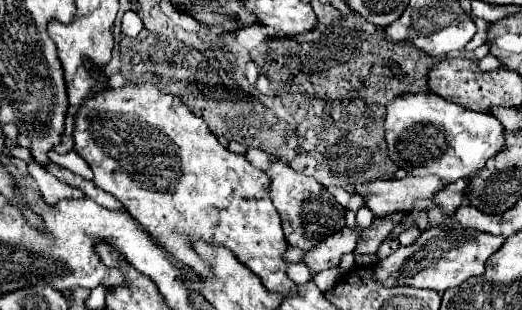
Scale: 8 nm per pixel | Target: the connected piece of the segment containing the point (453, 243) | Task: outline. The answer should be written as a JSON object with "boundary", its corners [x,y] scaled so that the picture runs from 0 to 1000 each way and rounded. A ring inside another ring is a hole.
{"boundary":[[[826,729],[799,768],[795,787],[764,794],[749,826],[726,839],[715,865],[715,897],[734,923],[791,923],[791,929],[822,929],[833,942],[852,942],[856,929],[883,923],[902,890],[921,890],[929,871],[929,839],[956,806],[967,768],[918,755],[914,742],[887,742],[883,729],[868,729],[864,742],[849,742],[849,729]]]}

